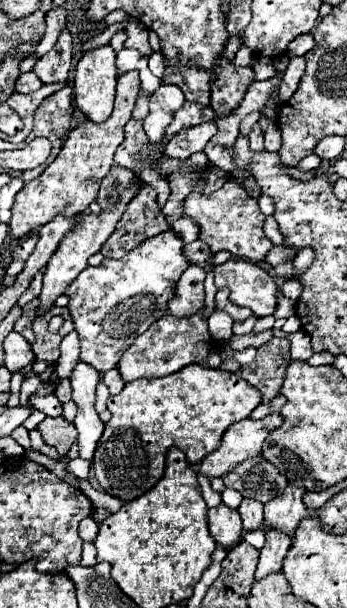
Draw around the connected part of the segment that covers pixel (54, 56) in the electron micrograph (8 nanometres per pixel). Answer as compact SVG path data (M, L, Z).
M65 28L59 34L53 50L37 60L33 72L43 84L65 84L65 80L69 78L71 58L71 32Z

